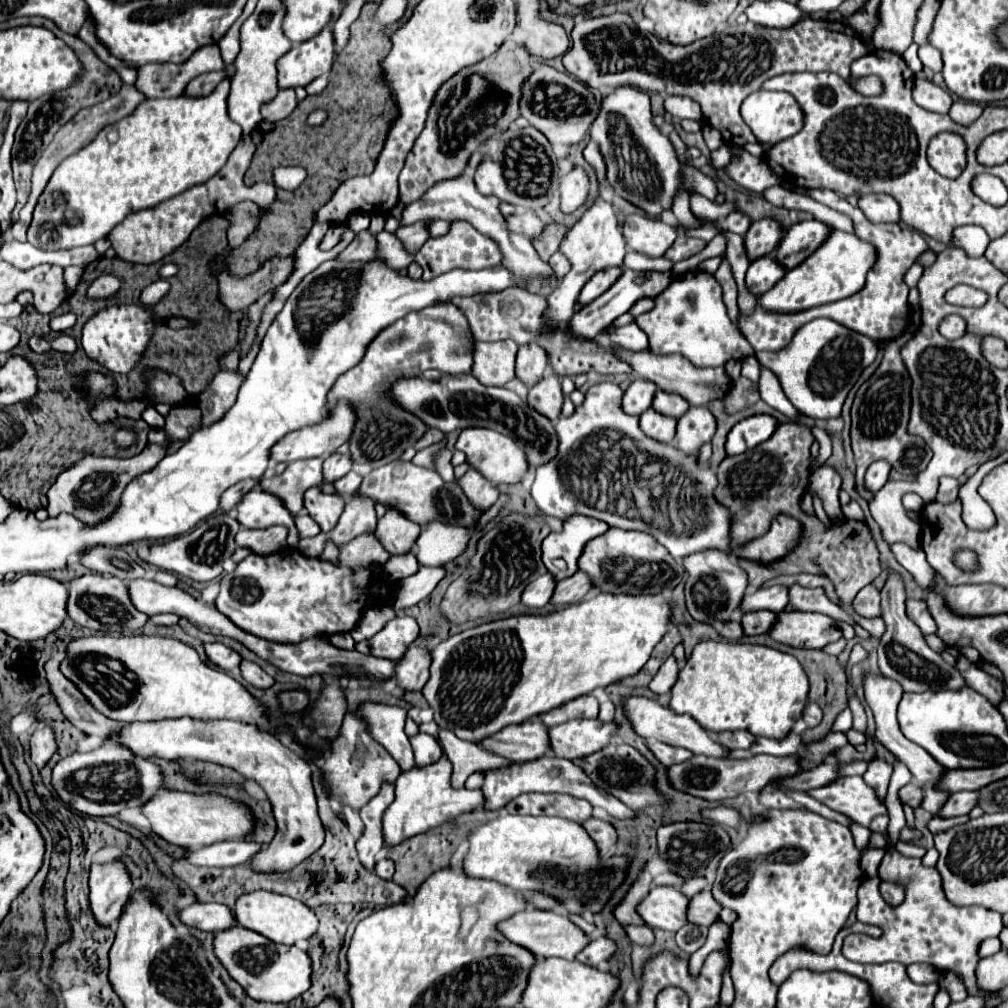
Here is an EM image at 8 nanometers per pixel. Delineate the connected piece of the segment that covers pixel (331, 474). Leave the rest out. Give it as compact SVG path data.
M332 454L324 460L324 482L334 482L336 478L342 478L352 468L350 454Z

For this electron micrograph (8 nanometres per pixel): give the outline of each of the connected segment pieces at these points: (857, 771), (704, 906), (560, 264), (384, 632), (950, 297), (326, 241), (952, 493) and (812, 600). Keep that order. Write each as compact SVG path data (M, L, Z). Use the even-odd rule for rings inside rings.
M854 760L854 762L838 762L840 776L862 776L868 770L868 760Z
M702 890L692 898L692 914L688 916L688 922L702 924L706 927L712 926L714 920L720 918L720 910L722 910L722 906L716 904L714 896L710 892Z
M560 252L552 254L552 258L550 258L550 266L552 266L552 270L556 272L558 278L562 278L564 274L568 274L568 270L570 270L570 262L568 262Z
M398 609L395 613L396 618L392 618L378 634L374 634L370 640L358 642L356 650L362 654L400 660L408 646L418 638L420 628L404 609Z
M956 286L946 292L946 302L965 307L981 307L988 302L988 295L982 290L970 288L970 286Z
M332 226L332 228L326 232L326 236L322 238L320 248L322 248L322 250L332 250L332 248L338 244L340 234L342 234L342 228L340 228L340 226Z
M942 478L942 480L940 480L940 486L938 486L938 496L936 496L936 500L938 500L940 504L950 504L950 502L954 502L956 496L958 496L958 488L960 488L958 480L954 480L954 478Z
M792 584L792 586L788 586L788 592L790 592L790 604L794 604L798 610L814 610L814 612L822 612L830 618L844 620L848 624L854 622L848 614L844 614L844 610L840 610L838 604L834 604L826 598L824 588L802 588L798 584Z

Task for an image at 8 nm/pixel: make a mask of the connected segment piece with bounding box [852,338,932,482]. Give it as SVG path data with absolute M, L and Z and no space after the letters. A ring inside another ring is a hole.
M896 338L886 344L884 358L876 372L858 388L852 404L852 450L856 462L856 482L862 482L866 468L876 460L886 460L898 472L922 472L932 456L920 436L906 432L910 416L910 378L900 358L900 348L906 338Z

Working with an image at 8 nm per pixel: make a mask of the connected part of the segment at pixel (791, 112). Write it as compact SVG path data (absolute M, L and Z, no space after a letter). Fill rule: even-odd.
M758 90L750 94L742 104L742 118L762 144L776 144L804 126L802 108L788 92Z

